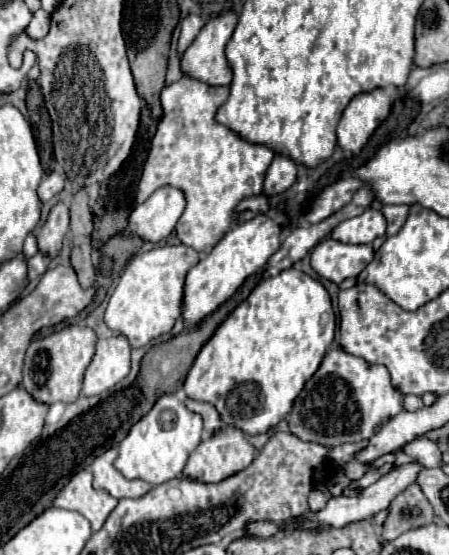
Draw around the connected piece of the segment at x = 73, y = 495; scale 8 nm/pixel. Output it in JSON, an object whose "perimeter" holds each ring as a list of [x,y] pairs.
{"perimeter":[[[88,468],[80,470],[70,478],[70,482],[58,492],[54,506],[64,510],[74,510],[86,516],[92,524],[92,530],[100,530],[108,514],[116,508],[118,500],[104,490],[92,486],[92,472]]]}

